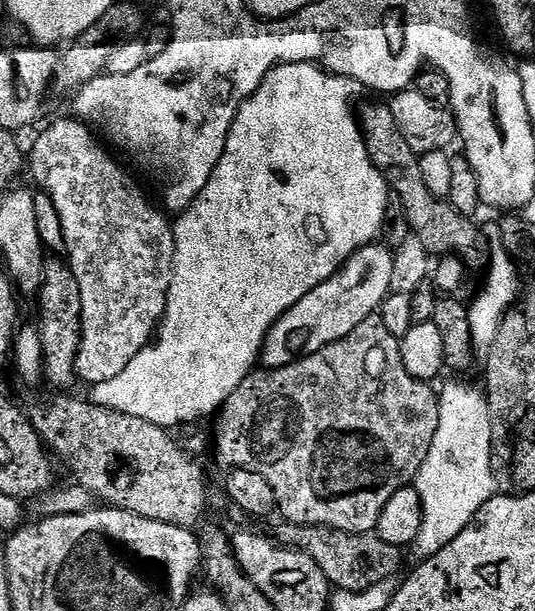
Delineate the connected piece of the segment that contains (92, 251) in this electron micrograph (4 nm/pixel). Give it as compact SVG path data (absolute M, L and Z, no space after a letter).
M72 121L53 122L34 140L33 151L27 154L27 170L33 173L40 189L50 198L62 224L63 254L67 259L68 273L73 277L81 331L74 373L80 381L82 379L87 385L94 386L121 373L154 337L163 306L161 237L164 234L166 237L167 222L165 226L166 215L145 199L143 191L137 190L136 184L112 158L114 155L98 141L94 131L80 121Z

